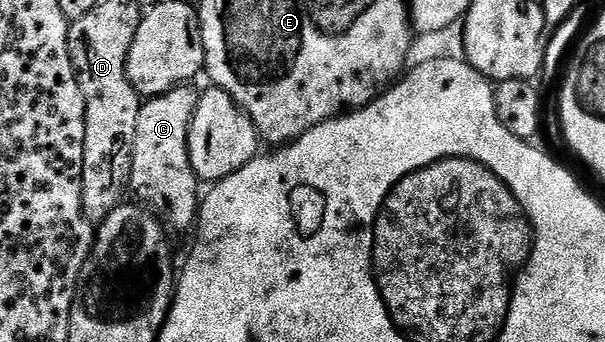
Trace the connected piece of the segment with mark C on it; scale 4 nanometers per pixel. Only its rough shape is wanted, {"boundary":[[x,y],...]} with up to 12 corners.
{"boundary":[[200,94],[147,99],[131,193],[172,232],[193,229],[202,186],[188,155]]}

